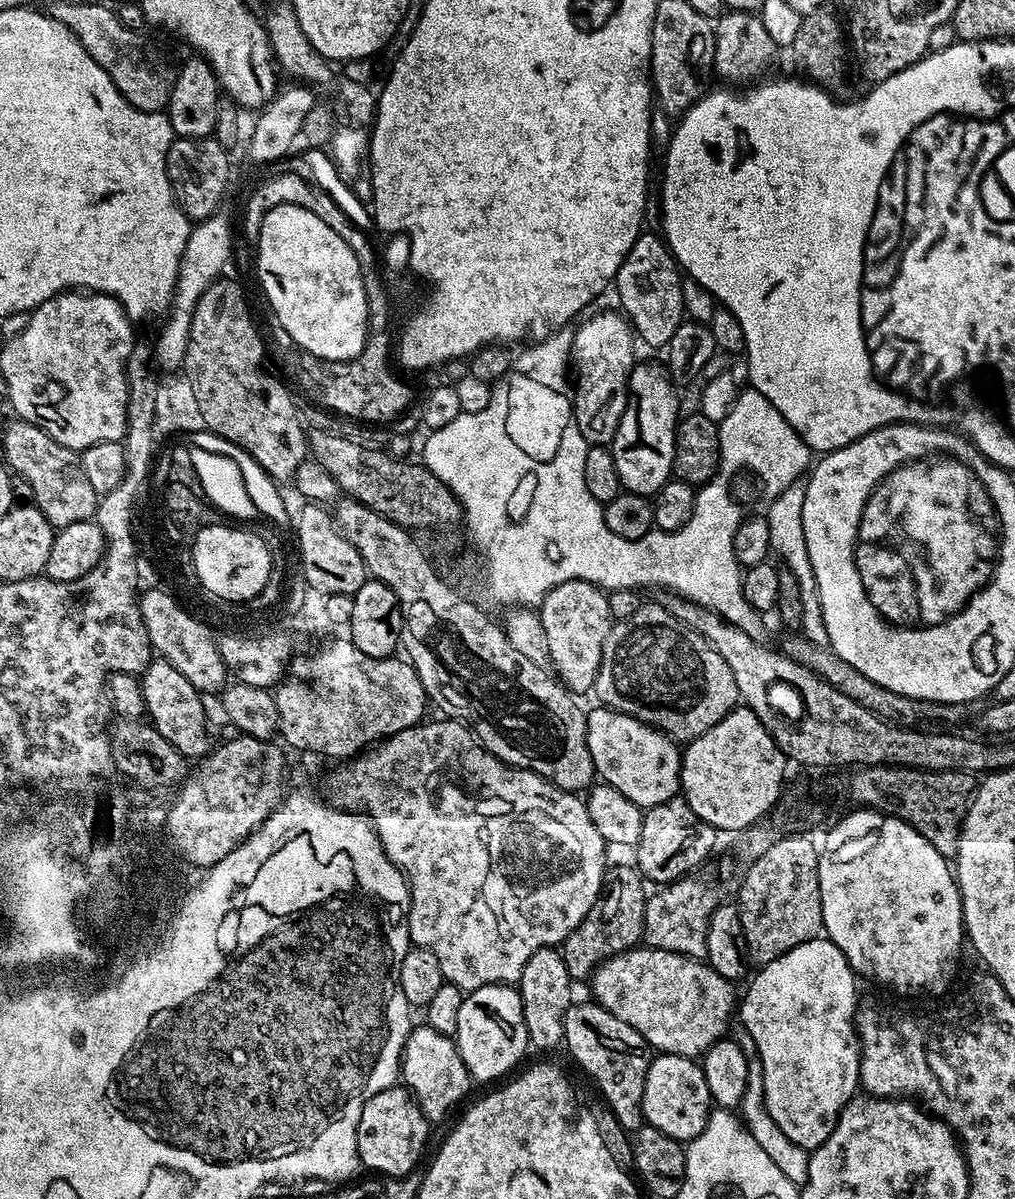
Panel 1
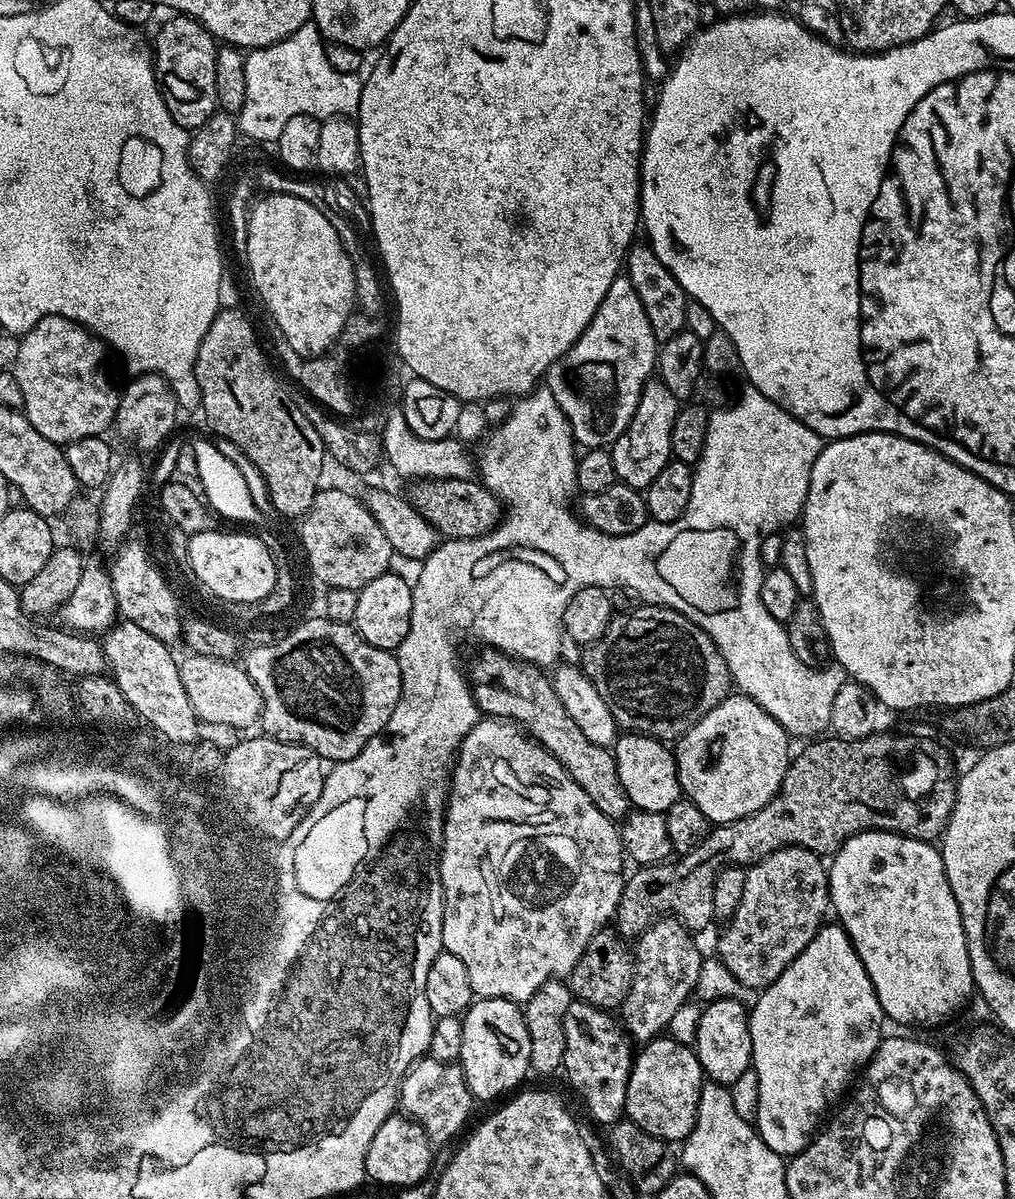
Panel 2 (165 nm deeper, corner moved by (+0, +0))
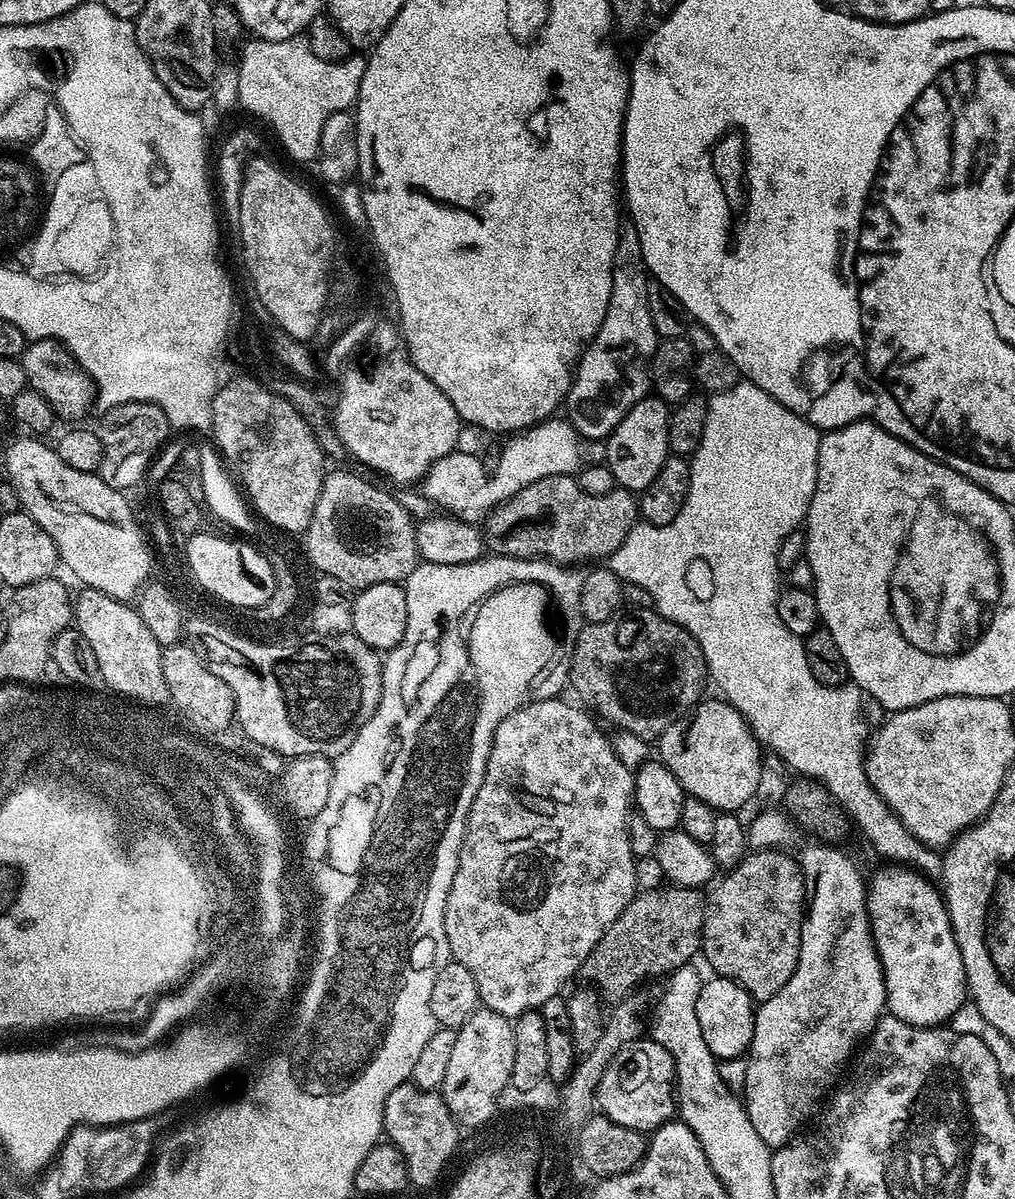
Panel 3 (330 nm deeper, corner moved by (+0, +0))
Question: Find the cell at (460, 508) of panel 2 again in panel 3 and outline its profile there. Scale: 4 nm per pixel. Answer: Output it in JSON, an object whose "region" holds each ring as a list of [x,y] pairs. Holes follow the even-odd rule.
{"region":[[[571,475],[550,476],[526,486],[496,508],[482,524],[486,544],[497,556],[513,556],[523,560],[543,558],[561,566],[581,566],[589,562],[604,562],[622,546],[626,534],[638,523],[638,500],[627,488],[617,487],[610,494],[591,496],[578,486]]]}

